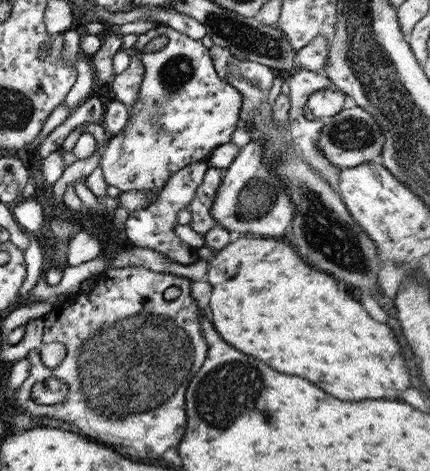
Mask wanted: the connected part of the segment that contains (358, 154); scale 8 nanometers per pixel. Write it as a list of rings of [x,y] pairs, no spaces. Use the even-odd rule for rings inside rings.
[[[353,106],[331,117],[317,118],[315,124],[319,127],[319,137],[316,143],[319,150],[331,164],[339,169],[372,162],[381,153],[383,145],[381,128],[373,116],[360,107]]]

